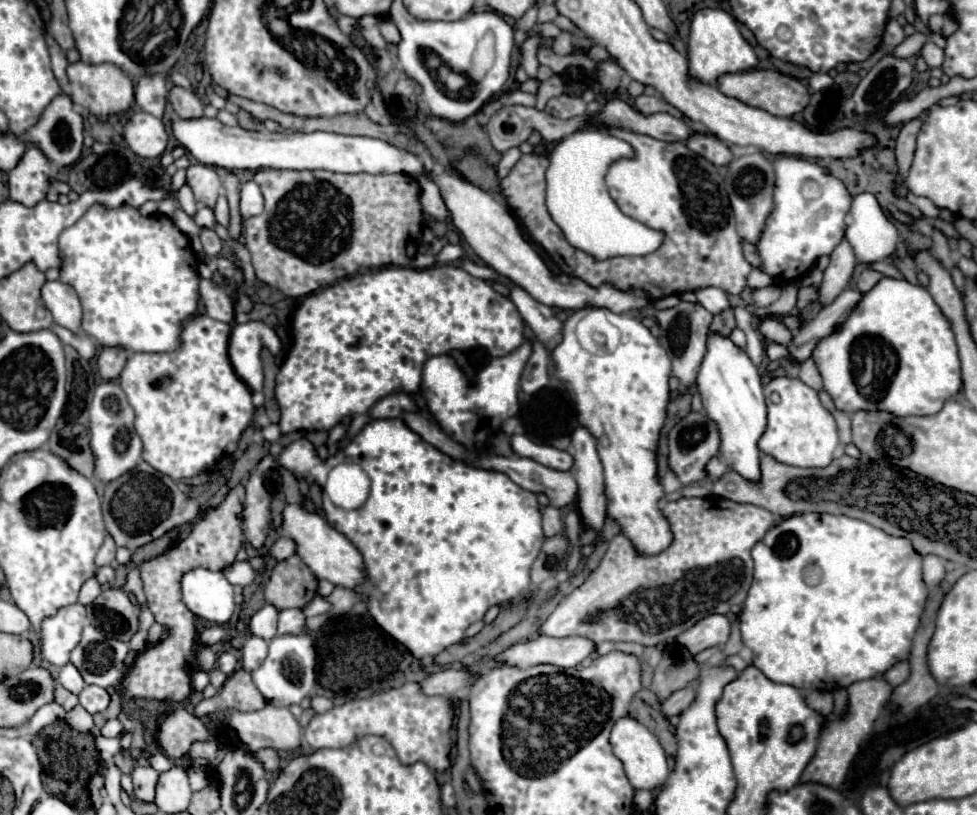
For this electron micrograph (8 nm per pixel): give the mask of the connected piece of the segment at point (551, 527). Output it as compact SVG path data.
M549 504L549 506L545 506L545 508L541 510L541 514L543 514L543 532L545 532L545 536L557 534L557 530L563 530L561 510L559 510L557 506Z

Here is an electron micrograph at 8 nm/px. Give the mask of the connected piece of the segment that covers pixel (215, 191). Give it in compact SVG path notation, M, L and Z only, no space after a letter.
M191 164L187 168L187 184L193 188L195 200L205 206L215 206L217 196L221 192L221 178L215 168L205 164Z

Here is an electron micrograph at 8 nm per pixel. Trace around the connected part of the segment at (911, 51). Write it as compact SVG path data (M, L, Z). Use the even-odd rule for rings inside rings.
M915 32L913 36L905 38L901 44L897 44L897 46L893 48L893 56L895 56L895 58L911 58L911 56L919 54L921 46L925 44L925 40L927 40L927 36L925 36L925 34Z

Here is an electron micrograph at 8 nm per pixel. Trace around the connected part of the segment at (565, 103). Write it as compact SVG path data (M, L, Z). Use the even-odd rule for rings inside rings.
M561 94L555 96L547 102L545 112L555 116L555 118L575 118L575 116L583 116L587 112L587 104L583 102L581 96L569 96L569 94Z

